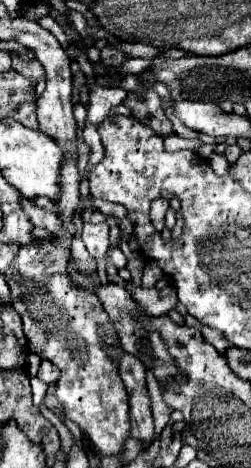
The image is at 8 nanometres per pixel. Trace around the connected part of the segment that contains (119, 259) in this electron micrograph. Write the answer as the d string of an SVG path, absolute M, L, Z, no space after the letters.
M110 246L108 248L108 252L106 252L106 262L112 262L116 268L120 268L120 266L126 266L126 256L120 252L120 248L114 248L114 246Z

